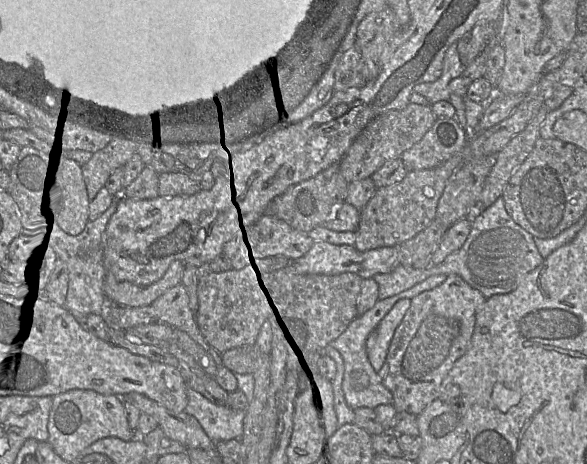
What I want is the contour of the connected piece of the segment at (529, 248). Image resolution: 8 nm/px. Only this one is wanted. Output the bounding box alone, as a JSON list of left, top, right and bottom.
[373,197,544,299]

